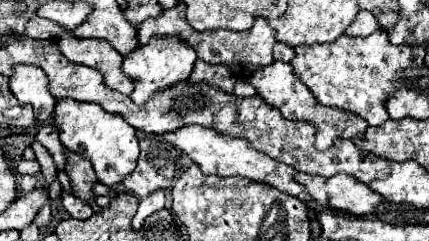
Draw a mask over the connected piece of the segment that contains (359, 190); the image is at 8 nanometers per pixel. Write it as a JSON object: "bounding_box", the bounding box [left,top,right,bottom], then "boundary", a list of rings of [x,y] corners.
{"bounding_box":[297,172,383,216],"boundary":[[[297,172],[297,182],[305,184],[307,194],[321,206],[329,206],[341,212],[349,212],[353,216],[367,216],[375,212],[375,208],[383,202],[383,196],[349,178],[345,174],[337,174],[331,178],[311,176],[305,172]]]}

